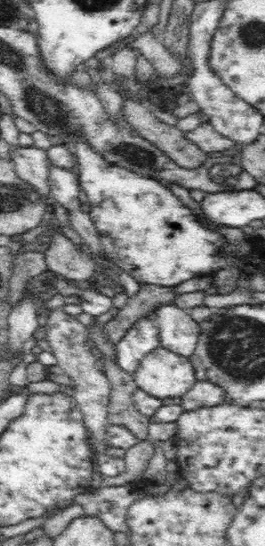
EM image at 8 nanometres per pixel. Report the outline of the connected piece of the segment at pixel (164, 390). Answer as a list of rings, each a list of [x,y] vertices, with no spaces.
[[[157,348],[151,354],[145,356],[145,360],[141,362],[139,370],[133,374],[135,382],[139,386],[139,390],[145,390],[147,394],[155,396],[155,398],[183,398],[189,390],[193,390],[193,386],[199,382],[195,380],[195,370],[189,362],[189,358],[185,356],[177,356],[165,348]]]

